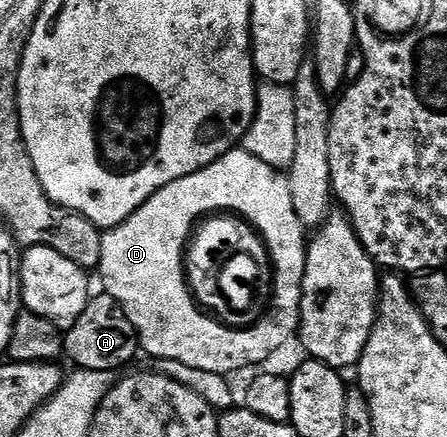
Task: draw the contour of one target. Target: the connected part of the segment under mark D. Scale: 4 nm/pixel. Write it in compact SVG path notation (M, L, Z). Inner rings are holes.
M243 147L229 148L214 163L202 167L202 171L194 171L194 175L186 175L158 191L130 219L123 221L118 227L107 230L102 236L102 259L98 276L104 284L103 292L112 297L126 311L130 323L136 328L138 345L149 353L152 359L178 359L178 363L187 363L189 367L199 367L202 371L214 371L225 375L233 375L247 365L260 365L271 353L276 353L288 340L297 336L300 328L300 308L302 307L302 279L306 275L306 255L309 238L302 219L298 219L298 211L294 211L294 203L290 199L290 183L281 170L262 163L254 155L247 153ZM212 205L232 205L235 209L244 209L244 215L252 213L252 221L268 233L268 241L272 241L274 254L274 271L276 286L270 304L263 310L260 320L247 327L229 327L211 316L196 310L197 302L186 291L180 277L180 241L184 241L184 229L188 229L188 221L200 213L200 209L212 209Z

